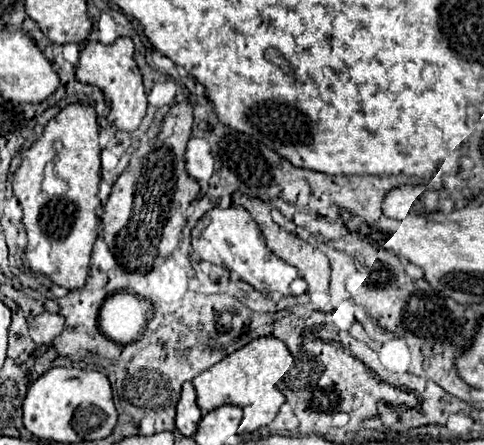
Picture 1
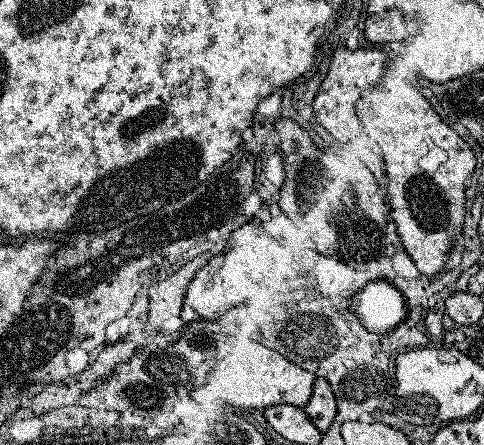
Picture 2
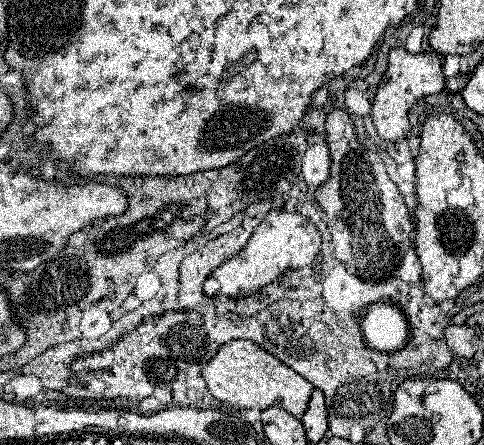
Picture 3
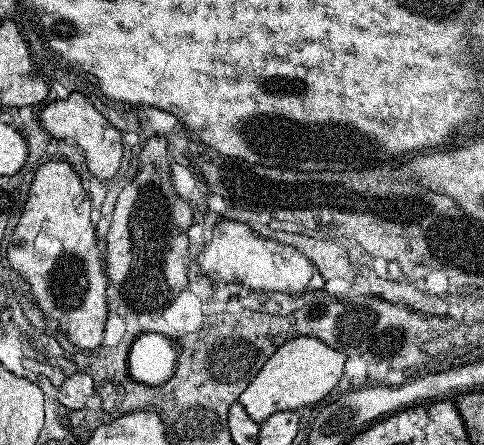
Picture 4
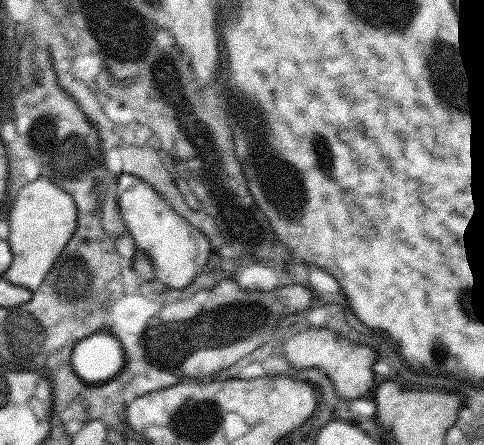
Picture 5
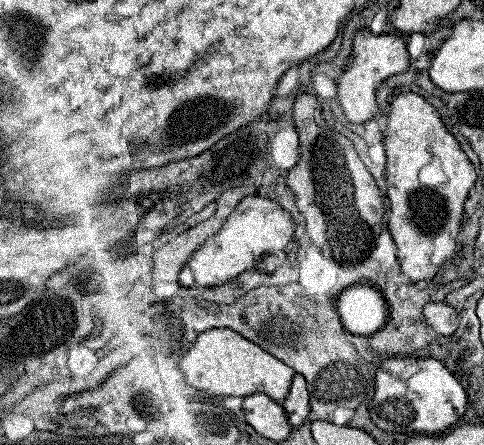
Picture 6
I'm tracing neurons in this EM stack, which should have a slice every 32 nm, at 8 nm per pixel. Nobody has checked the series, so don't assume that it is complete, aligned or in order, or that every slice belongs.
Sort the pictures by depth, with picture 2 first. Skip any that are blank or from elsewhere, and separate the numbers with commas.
2, 4, 5, 6, 3, 1

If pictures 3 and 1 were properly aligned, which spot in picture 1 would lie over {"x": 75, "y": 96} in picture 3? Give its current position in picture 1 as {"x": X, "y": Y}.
{"x": 445, "y": 101}

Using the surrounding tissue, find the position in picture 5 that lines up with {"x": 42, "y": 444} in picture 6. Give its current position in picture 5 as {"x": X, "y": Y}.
{"x": 1, "y": 31}

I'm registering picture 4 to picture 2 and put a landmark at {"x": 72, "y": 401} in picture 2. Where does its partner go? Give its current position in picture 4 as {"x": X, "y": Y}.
{"x": 458, "y": 317}

